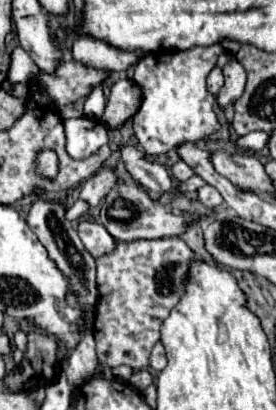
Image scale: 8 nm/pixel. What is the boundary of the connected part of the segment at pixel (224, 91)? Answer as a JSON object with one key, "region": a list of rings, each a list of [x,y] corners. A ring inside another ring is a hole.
{"region":[[[233,58],[223,66],[223,76],[225,76],[225,84],[217,96],[217,102],[219,102],[219,106],[225,108],[229,102],[237,100],[243,94],[247,74],[245,74],[243,66]]]}

